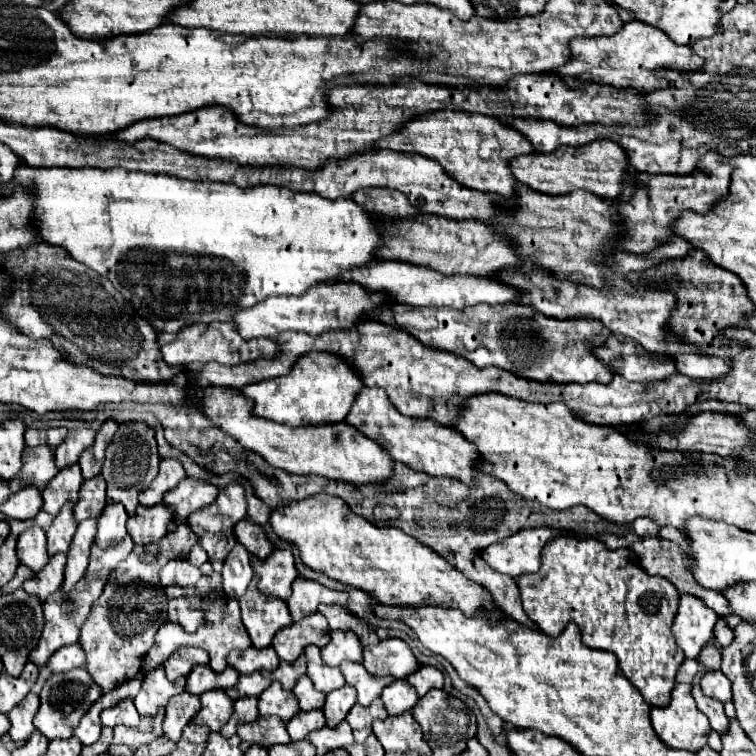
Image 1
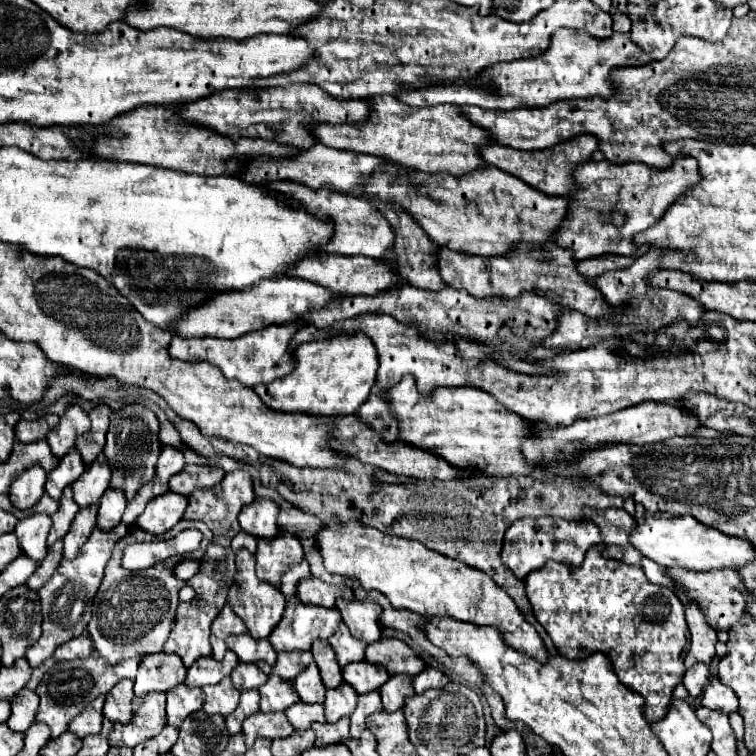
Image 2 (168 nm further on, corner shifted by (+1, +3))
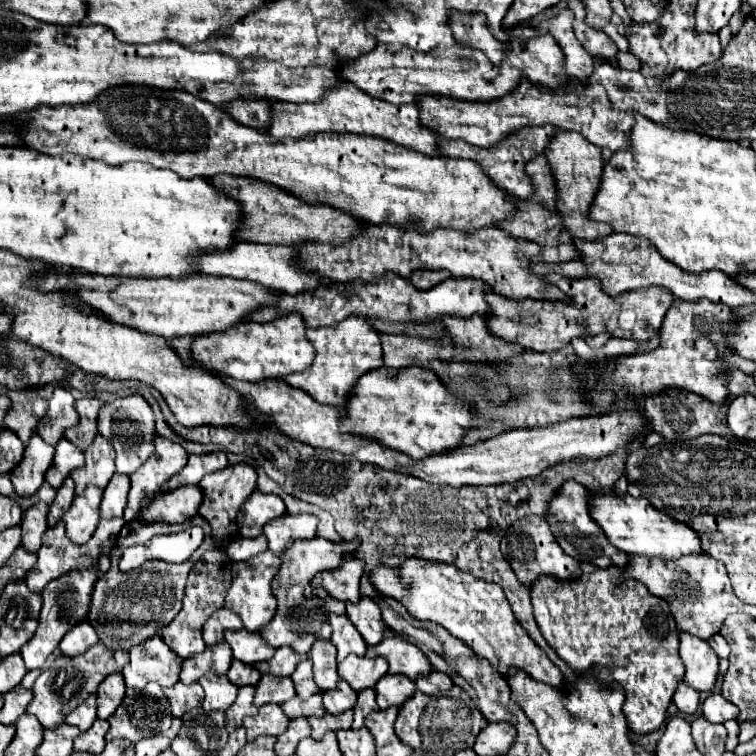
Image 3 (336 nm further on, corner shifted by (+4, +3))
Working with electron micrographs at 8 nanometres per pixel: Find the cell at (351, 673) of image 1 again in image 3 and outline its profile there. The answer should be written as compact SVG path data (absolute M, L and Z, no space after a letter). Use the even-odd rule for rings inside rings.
M348 655L342 663L338 663L338 675L348 681L348 685L354 691L362 691L366 687L374 687L380 677L388 673L386 659L382 657L358 657L358 655Z

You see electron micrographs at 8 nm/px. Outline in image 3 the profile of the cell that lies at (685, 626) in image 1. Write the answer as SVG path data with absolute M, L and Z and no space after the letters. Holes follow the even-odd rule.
M682 631L680 657L686 665L684 681L702 693L710 691L718 675L718 655L710 647L710 643Z

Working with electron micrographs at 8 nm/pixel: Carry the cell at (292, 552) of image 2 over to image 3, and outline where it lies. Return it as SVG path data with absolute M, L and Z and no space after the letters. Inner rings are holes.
M284 515L266 523L264 535L268 539L268 549L282 557L282 551L294 543L294 539L312 539L316 535L318 517L314 515Z

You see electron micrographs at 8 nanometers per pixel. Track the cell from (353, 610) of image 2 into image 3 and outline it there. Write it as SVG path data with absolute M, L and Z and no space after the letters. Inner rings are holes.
M362 597L358 603L346 603L346 617L354 623L366 645L376 645L384 639L386 623L382 621L380 607L374 599Z

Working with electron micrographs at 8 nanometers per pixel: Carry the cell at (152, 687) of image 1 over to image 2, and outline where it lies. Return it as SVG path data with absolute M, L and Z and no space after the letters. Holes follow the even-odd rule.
M157 653L145 655L137 669L135 679L135 695L147 695L151 691L167 691L177 687L185 679L185 665L173 653Z

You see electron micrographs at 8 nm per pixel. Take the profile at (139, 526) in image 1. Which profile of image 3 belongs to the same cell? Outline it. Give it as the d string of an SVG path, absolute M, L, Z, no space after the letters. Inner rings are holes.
M178 487L174 491L164 491L154 497L140 513L140 519L146 523L184 523L196 515L198 505L202 503L200 487Z

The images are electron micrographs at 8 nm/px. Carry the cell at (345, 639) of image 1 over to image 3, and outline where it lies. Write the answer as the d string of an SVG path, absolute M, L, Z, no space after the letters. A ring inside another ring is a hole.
M330 615L330 625L332 625L332 643L338 649L338 661L342 661L350 653L364 655L366 643L362 635L358 635L354 625L346 619L346 615Z

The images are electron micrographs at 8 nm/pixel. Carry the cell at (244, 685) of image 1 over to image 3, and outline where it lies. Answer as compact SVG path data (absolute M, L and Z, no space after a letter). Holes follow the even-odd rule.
M234 659L230 671L226 673L226 677L236 687L242 687L242 685L256 685L262 675L260 675L260 671L254 665L246 665L246 663L240 663L238 659Z

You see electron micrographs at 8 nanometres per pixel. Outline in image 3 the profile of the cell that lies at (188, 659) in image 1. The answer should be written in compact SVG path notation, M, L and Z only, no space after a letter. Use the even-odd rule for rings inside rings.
M204 551L204 555L194 563L192 571L188 573L188 585L186 585L186 595L184 595L184 607L182 611L174 617L174 621L170 621L162 631L160 637L164 639L164 643L182 659L188 659L190 655L202 653L206 649L204 641L202 641L202 625L206 623L206 619L218 611L224 603L226 591L230 589L230 579L232 579L232 571L230 571L230 559L224 551Z

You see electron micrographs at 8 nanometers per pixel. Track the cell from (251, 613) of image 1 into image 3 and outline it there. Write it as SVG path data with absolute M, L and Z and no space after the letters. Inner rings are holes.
M272 551L258 553L256 557L250 557L248 561L232 563L234 581L232 581L232 587L226 593L224 607L240 615L246 631L260 631L274 617L276 599L274 599L274 595L270 591L270 583L272 583L272 577L276 575L278 567L280 567L280 559L274 557Z

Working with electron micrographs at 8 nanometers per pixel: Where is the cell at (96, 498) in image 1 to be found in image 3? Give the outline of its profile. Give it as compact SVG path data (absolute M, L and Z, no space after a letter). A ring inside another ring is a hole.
M98 435L94 443L84 452L84 467L76 469L70 477L76 483L76 493L82 493L88 485L96 485L104 489L114 475L115 450L108 439Z

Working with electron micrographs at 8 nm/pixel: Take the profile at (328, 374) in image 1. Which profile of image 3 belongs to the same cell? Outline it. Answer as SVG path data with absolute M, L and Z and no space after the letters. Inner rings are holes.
M348 317L336 325L314 329L308 333L320 333L320 337L312 339L312 345L316 349L316 357L312 367L309 367L307 375L299 375L302 381L302 389L318 403L324 405L336 405L344 407L348 403L348 397L352 389L356 387L356 381L370 369L382 367L382 347L378 333L372 329L372 325L366 319L360 317Z

